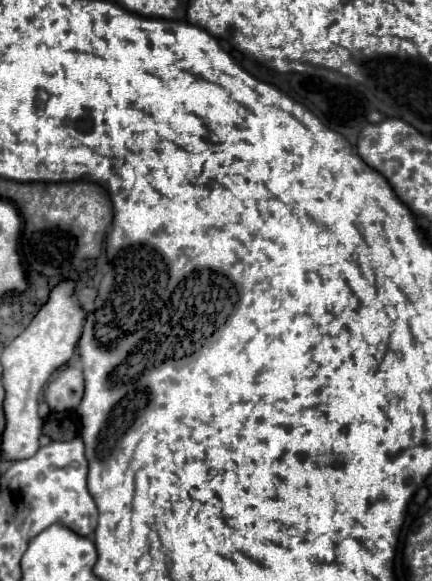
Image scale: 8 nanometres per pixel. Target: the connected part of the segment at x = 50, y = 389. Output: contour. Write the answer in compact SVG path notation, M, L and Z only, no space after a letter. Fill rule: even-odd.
M67 366L45 388L45 402L53 412L77 410L81 398L83 398L83 372L77 366Z

